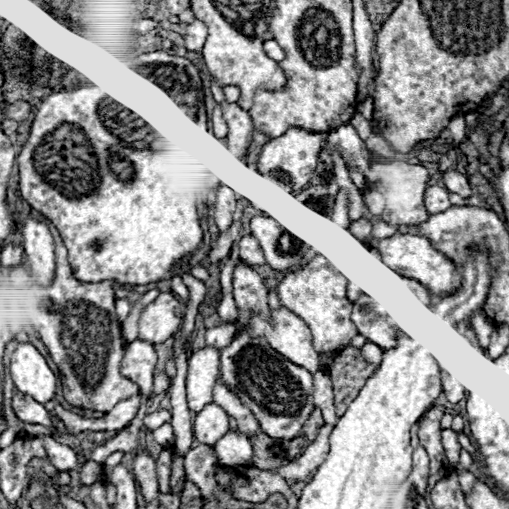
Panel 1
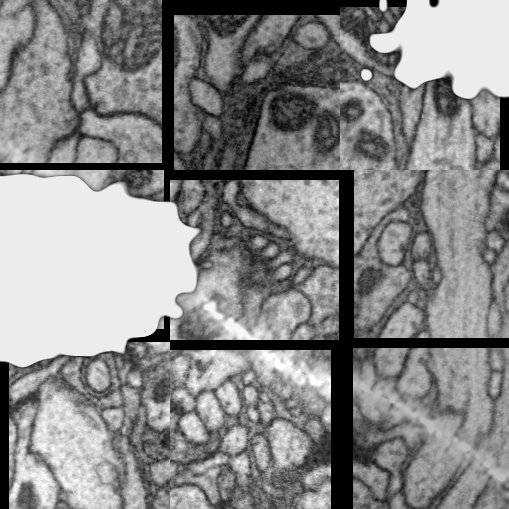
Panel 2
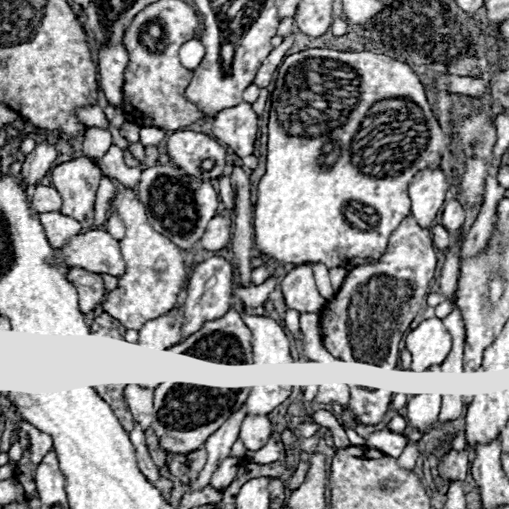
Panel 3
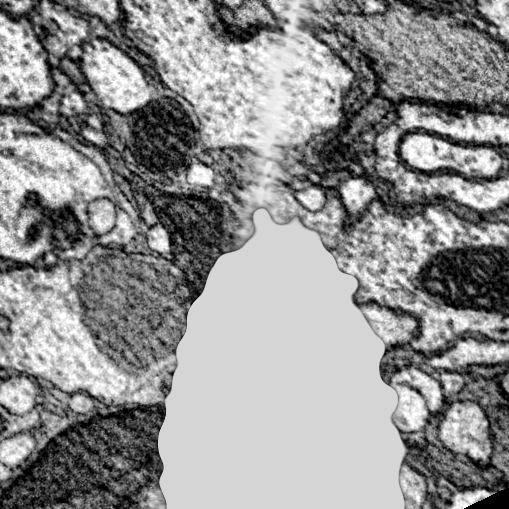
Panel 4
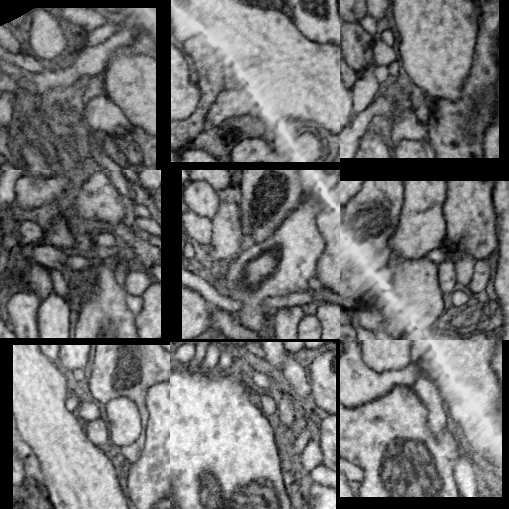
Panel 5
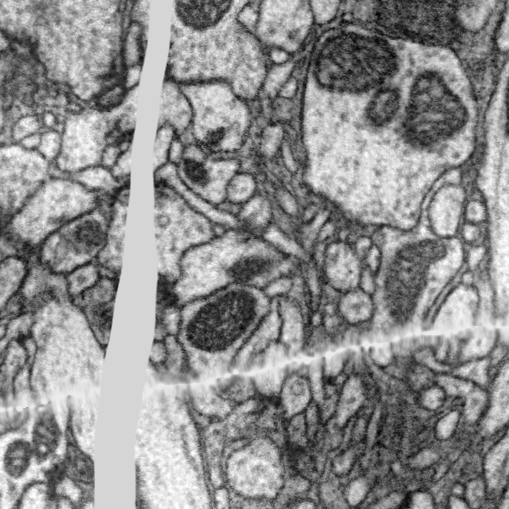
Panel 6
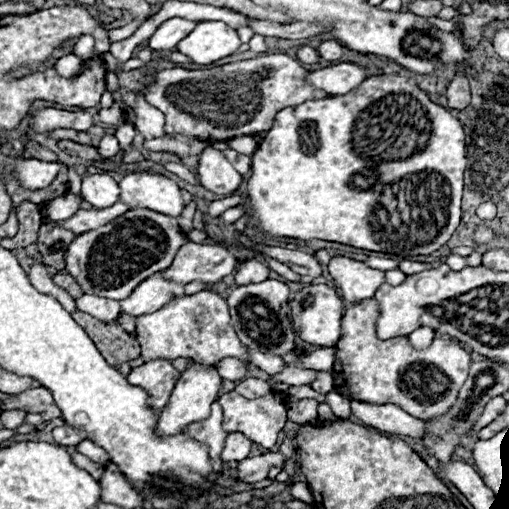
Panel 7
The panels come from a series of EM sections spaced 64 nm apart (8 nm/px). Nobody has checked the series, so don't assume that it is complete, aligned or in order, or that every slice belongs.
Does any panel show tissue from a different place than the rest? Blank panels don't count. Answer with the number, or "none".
4

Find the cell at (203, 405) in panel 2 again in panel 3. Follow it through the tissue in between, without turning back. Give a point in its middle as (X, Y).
(256, 431)

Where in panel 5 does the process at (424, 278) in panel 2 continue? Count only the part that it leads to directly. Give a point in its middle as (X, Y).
(88, 411)

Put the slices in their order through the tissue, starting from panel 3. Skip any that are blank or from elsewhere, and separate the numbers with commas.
3, 7, 1, 6, 5, 2

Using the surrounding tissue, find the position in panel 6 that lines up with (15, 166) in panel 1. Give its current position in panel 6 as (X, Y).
(483, 127)

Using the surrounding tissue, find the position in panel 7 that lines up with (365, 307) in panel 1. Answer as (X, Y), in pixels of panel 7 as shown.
(171, 373)

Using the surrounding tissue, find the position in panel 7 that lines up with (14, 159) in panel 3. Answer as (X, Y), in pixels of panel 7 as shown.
(269, 486)

